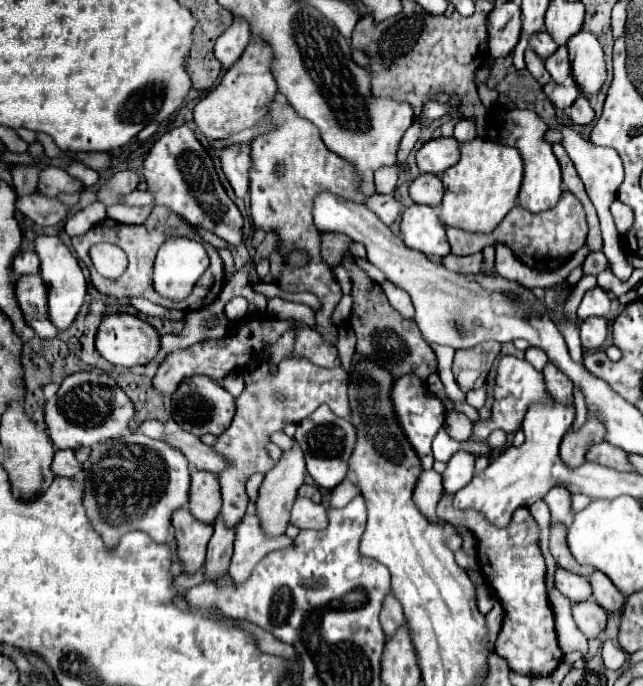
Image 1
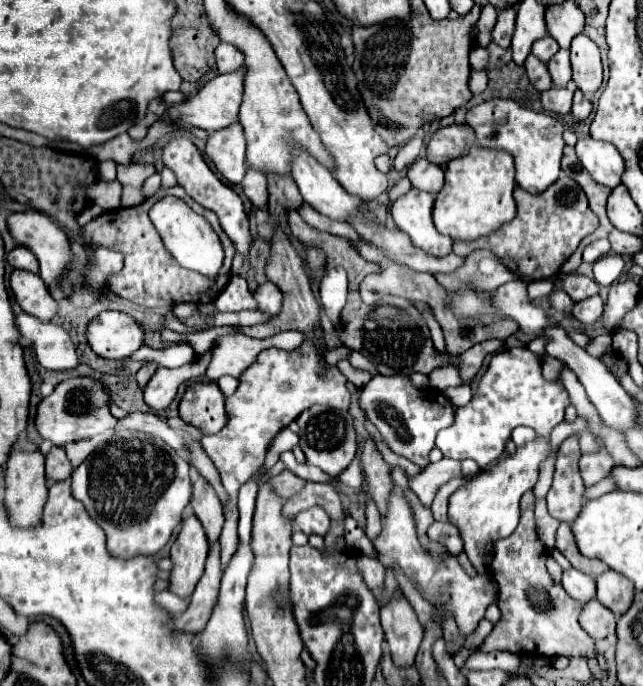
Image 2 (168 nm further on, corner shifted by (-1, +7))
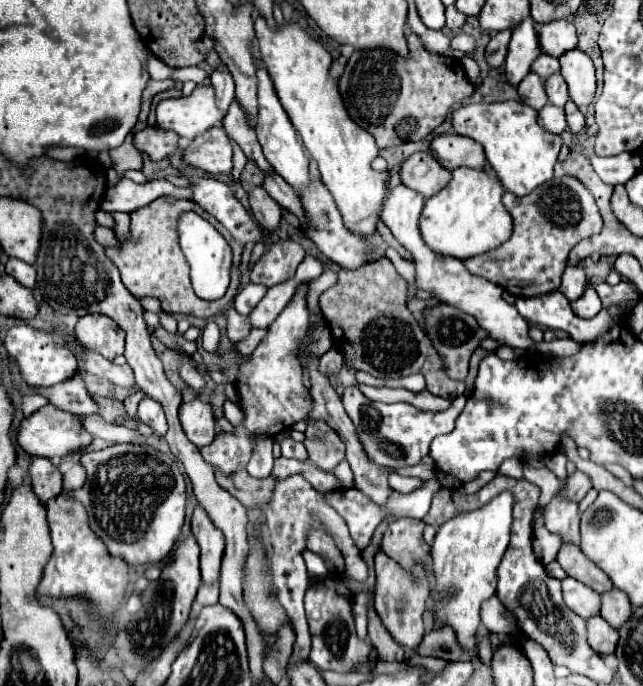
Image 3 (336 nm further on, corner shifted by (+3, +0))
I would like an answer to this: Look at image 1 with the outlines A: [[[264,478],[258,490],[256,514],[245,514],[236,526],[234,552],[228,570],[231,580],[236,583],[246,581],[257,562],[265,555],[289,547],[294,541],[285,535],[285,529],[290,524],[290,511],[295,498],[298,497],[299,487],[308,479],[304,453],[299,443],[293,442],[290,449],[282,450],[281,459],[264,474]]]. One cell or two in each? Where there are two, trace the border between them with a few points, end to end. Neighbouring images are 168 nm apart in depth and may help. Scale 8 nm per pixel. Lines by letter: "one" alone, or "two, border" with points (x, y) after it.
A: two, border (256, 513), (259, 524), (268, 535), (284, 534)

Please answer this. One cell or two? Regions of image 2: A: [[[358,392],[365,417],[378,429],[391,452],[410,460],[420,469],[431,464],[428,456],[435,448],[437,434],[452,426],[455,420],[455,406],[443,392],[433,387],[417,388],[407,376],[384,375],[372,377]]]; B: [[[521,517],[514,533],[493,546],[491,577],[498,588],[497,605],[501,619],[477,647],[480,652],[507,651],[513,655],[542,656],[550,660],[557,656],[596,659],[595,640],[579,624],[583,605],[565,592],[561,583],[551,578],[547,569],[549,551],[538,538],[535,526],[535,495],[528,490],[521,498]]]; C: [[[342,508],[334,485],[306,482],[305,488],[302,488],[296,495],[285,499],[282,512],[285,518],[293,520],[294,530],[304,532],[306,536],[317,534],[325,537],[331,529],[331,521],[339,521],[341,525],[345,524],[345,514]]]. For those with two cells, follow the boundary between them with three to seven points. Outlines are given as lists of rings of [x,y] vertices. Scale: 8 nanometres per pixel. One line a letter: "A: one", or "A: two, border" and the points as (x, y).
A: one
B: one
C: two, border (293, 520), (300, 511), (313, 505), (319, 505), (331, 520)

